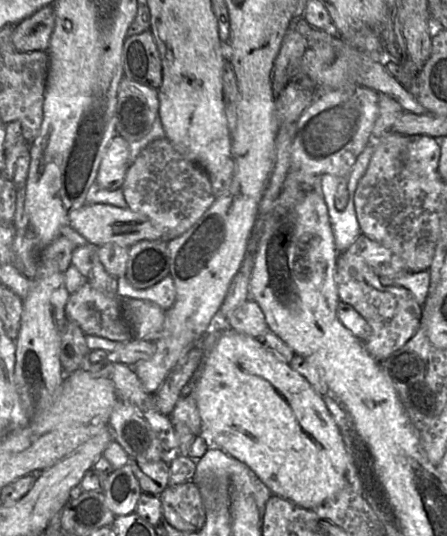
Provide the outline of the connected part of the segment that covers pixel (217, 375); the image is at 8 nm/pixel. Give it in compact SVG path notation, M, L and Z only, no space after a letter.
M232 328L222 332L212 349L204 355L201 372L195 386L195 397L201 418L202 434L209 440L210 447L216 447L246 464L274 495L284 498L296 506L314 509L346 486L349 455L341 431L326 408L322 396L316 392L305 378L292 370L288 363L280 360L270 350L263 347L257 339L241 334Z

